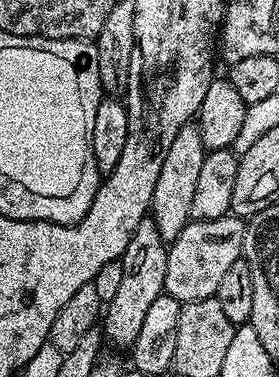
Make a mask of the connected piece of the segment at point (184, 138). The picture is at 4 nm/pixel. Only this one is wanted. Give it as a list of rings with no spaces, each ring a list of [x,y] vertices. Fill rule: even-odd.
[[[193,122],[185,123],[176,133],[172,146],[164,156],[164,165],[160,169],[160,178],[156,180],[156,189],[152,189],[152,201],[150,202],[149,214],[152,216],[156,229],[160,229],[160,237],[166,244],[171,244],[174,238],[184,229],[186,224],[191,222],[192,196],[196,193],[196,181],[200,177],[200,165],[204,165],[206,146],[200,141],[200,129]]]

